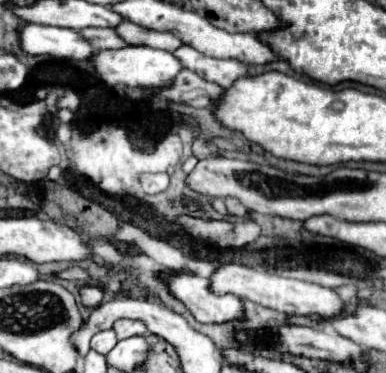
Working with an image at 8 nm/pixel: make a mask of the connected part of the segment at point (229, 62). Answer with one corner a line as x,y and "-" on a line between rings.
190,45
180,47
180,51
176,51
174,55
180,59
180,63
184,63
186,69
194,71
206,81
218,83
224,89
230,89
236,79
250,75
248,67
238,59
214,59
196,51

